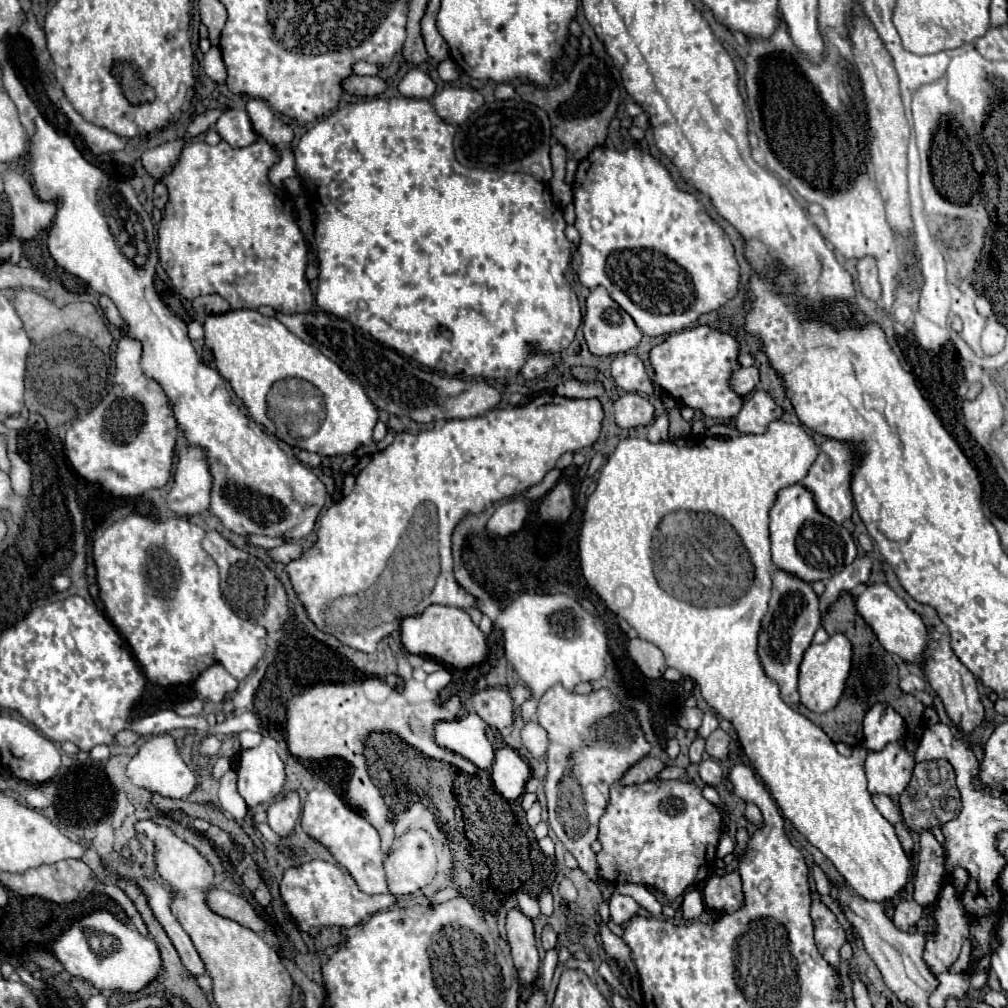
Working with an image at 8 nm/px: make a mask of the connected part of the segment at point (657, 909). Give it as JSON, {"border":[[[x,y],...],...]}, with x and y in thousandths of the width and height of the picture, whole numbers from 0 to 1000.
{"border":[[[615,877],[613,879],[613,885],[615,887],[621,887],[621,889],[627,889],[647,909],[655,909],[657,907],[658,898],[639,879],[633,879],[633,877]]]}

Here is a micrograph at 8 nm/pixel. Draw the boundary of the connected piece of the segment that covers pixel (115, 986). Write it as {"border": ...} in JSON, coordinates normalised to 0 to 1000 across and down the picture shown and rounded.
{"border":[[[95,903],[71,915],[52,933],[52,946],[69,966],[91,974],[97,982],[137,984],[159,964],[159,944],[153,933],[141,929],[133,919],[125,919],[105,903]]]}

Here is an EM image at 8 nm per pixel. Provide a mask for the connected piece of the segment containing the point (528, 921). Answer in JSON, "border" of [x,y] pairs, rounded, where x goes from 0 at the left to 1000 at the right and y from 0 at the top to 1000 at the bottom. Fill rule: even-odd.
{"border":[[[506,901],[502,909],[502,925],[504,925],[510,956],[514,960],[514,968],[518,974],[526,976],[526,980],[522,978],[518,980],[518,990],[522,992],[528,986],[528,974],[532,972],[534,958],[536,958],[528,911],[514,901]]]}

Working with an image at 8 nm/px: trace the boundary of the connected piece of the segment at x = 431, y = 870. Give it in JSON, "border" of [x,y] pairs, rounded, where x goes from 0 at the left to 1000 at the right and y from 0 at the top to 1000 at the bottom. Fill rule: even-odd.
{"border":[[[403,823],[401,827],[395,829],[395,839],[385,845],[381,853],[381,865],[383,865],[383,875],[385,883],[391,889],[405,889],[413,883],[419,883],[429,875],[433,869],[433,845],[431,845],[431,835],[423,823]]]}

